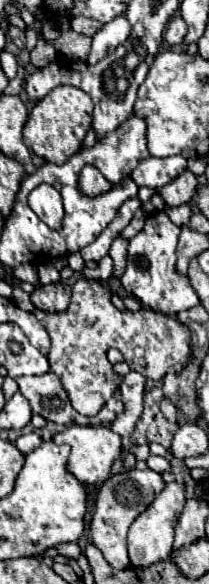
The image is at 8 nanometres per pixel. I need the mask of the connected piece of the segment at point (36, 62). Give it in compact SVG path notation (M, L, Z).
M39 40L35 48L33 48L33 52L31 52L31 64L35 68L43 68L45 64L50 64L57 59L57 50L43 40Z

